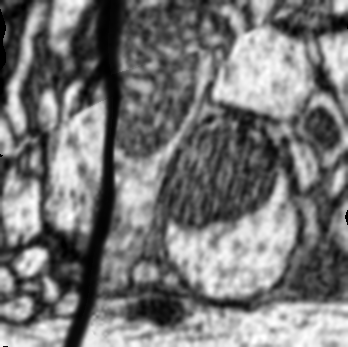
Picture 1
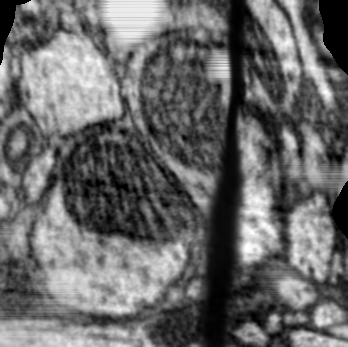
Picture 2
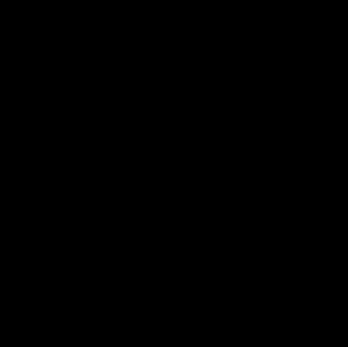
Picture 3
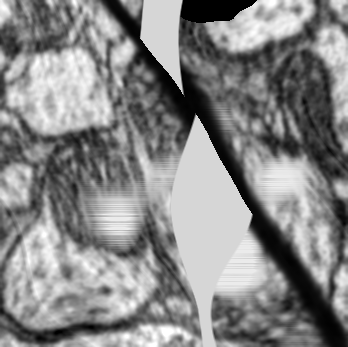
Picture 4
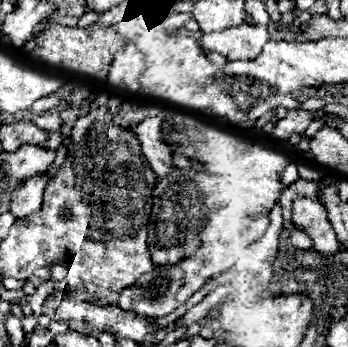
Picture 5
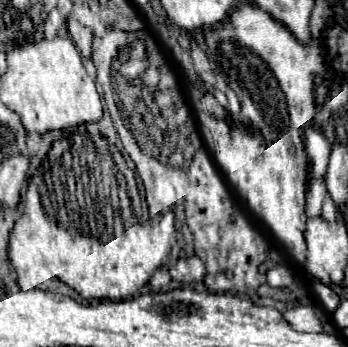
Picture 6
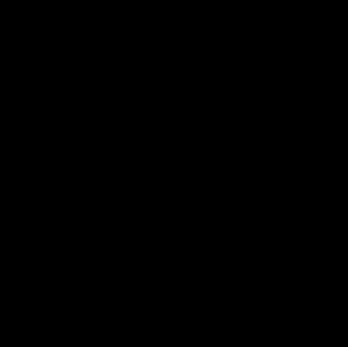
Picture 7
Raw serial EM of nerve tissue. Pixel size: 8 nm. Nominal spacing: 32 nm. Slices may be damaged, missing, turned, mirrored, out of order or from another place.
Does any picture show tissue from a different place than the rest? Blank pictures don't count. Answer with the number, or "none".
5

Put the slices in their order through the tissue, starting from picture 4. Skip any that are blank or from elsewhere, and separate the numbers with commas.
4, 6, 1, 2

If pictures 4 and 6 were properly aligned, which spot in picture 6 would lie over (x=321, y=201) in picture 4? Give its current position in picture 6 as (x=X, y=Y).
(x=294, y=158)

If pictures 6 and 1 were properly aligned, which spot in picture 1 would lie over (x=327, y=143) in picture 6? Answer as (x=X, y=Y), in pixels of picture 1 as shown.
(x=60, y=93)

